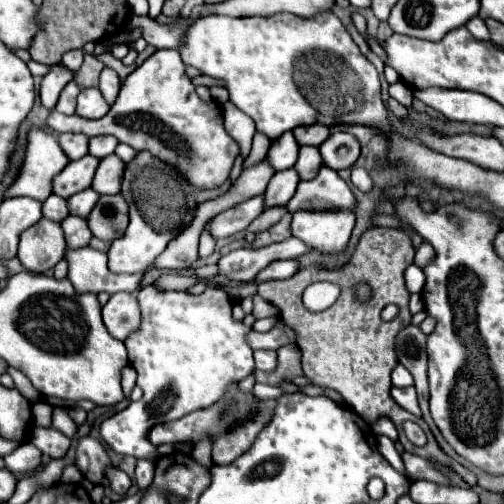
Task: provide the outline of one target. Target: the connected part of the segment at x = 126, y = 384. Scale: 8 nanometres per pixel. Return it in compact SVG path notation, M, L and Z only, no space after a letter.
M128 365L128 367L122 371L122 389L124 389L124 395L126 395L126 397L130 397L134 385L136 385L136 371L134 371L134 367Z

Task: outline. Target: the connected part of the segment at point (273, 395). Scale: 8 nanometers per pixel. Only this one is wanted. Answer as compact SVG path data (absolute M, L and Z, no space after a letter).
M256 383L252 390L252 393L254 393L254 396L258 397L258 399L266 400L266 399L278 399L278 397L281 397L286 392L275 386Z

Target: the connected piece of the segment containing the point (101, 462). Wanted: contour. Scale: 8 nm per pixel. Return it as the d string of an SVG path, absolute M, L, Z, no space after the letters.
M84 435L78 439L76 445L76 467L82 471L82 475L98 485L104 479L104 469L110 465L110 457L106 455L106 449L98 439L92 435Z

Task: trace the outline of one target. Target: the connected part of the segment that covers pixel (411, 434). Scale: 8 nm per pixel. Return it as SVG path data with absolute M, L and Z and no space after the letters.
M406 421L403 423L403 429L407 438L415 446L424 446L427 443L427 436L419 425L412 421Z

